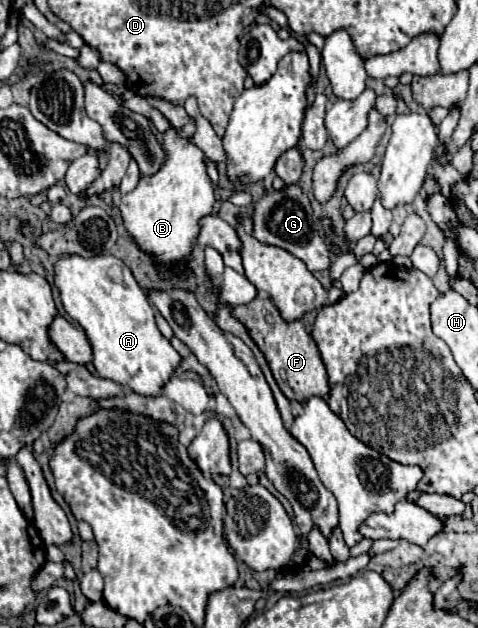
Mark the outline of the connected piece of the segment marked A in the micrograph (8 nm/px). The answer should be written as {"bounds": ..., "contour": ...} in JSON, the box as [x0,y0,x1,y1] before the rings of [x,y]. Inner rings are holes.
{"bounds":[54,254,182,396],"contour":[[[72,254],[54,262],[54,286],[60,292],[60,300],[68,318],[86,332],[86,338],[94,354],[92,364],[96,366],[98,376],[114,380],[118,384],[126,384],[130,386],[130,390],[144,396],[160,394],[164,382],[174,374],[182,358],[156,328],[154,308],[150,306],[148,296],[142,292],[142,288],[134,280],[130,268],[120,258],[110,254],[102,254],[94,258],[82,258],[78,254]]]}

